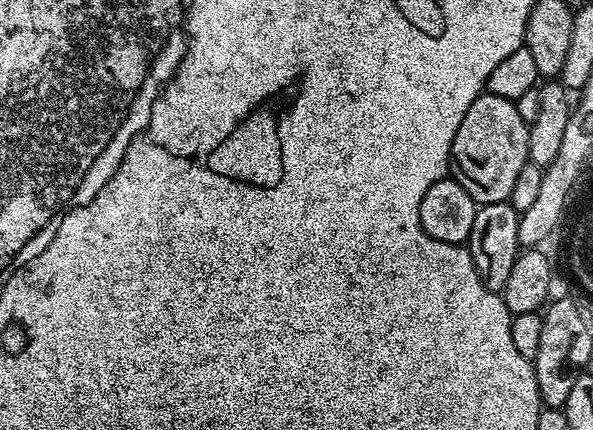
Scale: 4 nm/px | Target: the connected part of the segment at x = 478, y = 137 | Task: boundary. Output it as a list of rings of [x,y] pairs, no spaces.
[[[485,91],[470,104],[470,109],[462,118],[458,131],[454,136],[454,145],[451,147],[452,163],[450,172],[466,190],[476,204],[493,204],[494,202],[506,202],[514,188],[514,182],[518,179],[522,168],[528,163],[529,132],[528,125],[520,117],[515,101],[502,96],[492,95]]]

